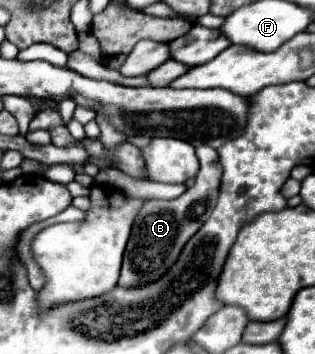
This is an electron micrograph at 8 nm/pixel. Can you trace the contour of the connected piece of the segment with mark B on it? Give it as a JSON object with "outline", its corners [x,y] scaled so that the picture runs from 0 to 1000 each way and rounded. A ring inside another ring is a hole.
{"outline":[[[667,415],[622,421],[622,438],[635,449],[635,483],[622,494],[622,523],[597,534],[584,551],[546,568],[463,568],[444,590],[444,602],[425,619],[419,664],[394,715],[387,771],[375,805],[387,811],[432,811],[451,799],[476,799],[521,777],[521,766],[540,760],[540,749],[565,732],[578,698],[590,681],[648,636],[648,624],[667,613],[692,545],[698,545],[698,500],[705,500],[705,466],[692,455],[692,427]]]}

